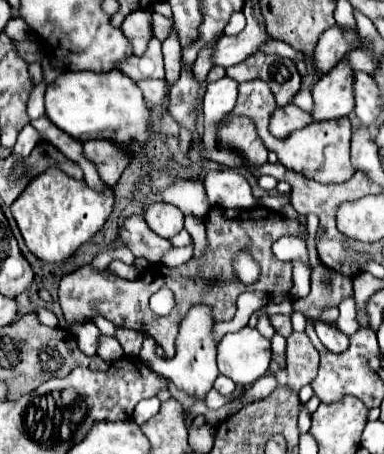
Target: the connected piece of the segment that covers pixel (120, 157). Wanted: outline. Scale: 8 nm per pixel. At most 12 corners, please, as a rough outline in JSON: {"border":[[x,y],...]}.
{"border":[[82,142],[84,158],[114,186],[132,162],[112,142]]}

